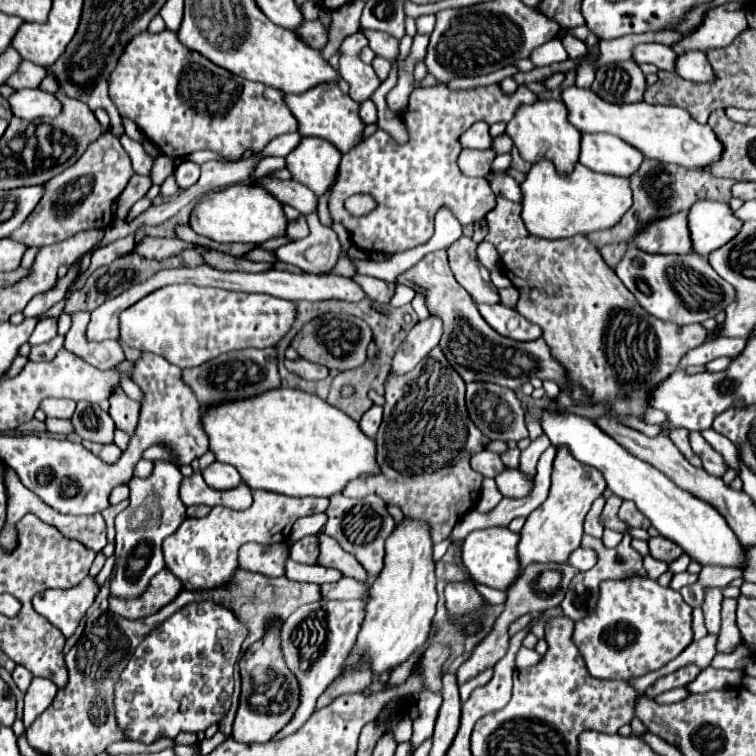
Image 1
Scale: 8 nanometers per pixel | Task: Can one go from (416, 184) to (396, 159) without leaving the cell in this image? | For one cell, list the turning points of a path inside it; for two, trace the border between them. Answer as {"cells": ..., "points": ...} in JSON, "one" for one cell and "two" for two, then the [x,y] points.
{"cells":"one","points":[[407,186],[405,175]]}

